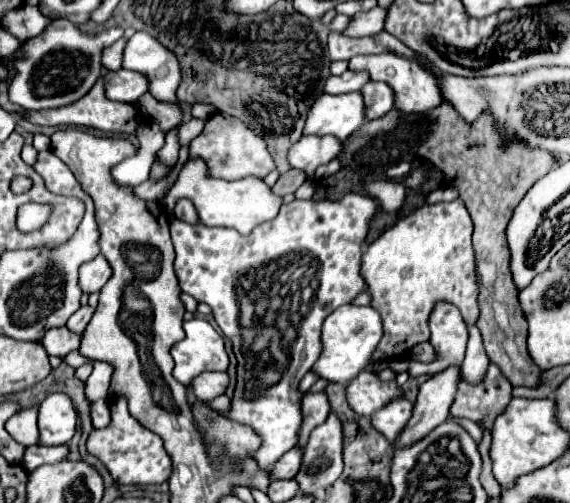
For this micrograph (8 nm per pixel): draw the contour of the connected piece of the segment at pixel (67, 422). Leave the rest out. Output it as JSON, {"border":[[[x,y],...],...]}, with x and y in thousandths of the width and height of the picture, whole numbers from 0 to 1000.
{"border":[[[89,783],[68,807],[68,887],[104,887],[132,863],[135,819],[114,783]]]}

